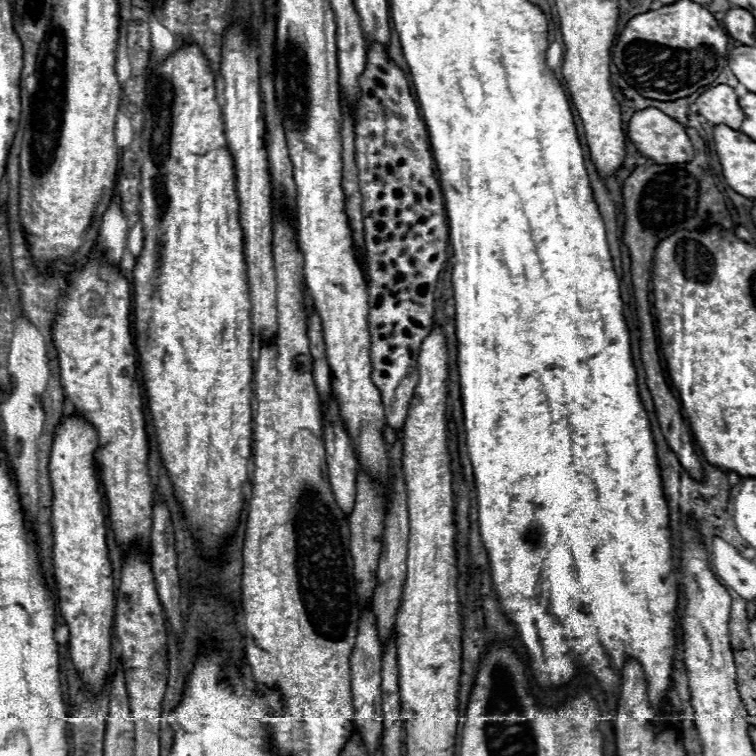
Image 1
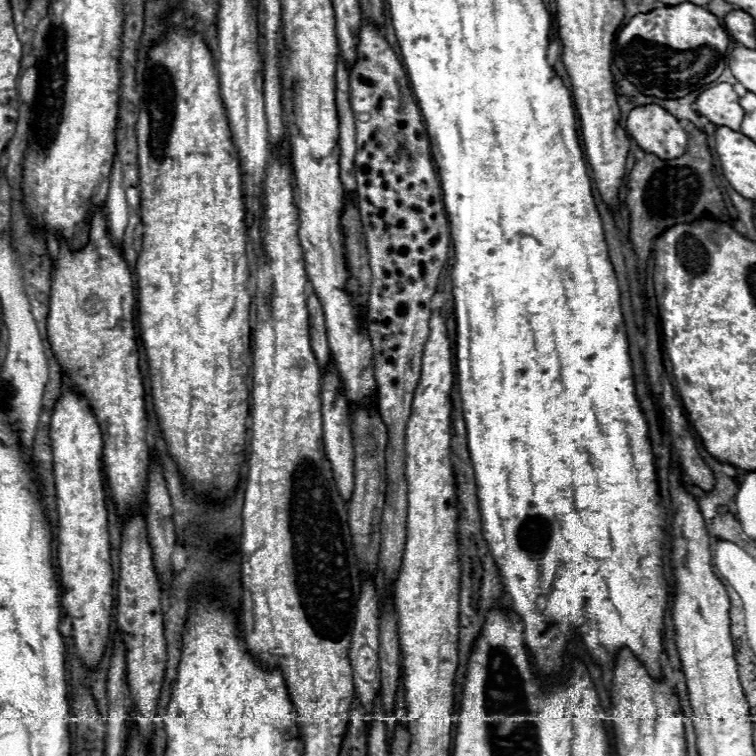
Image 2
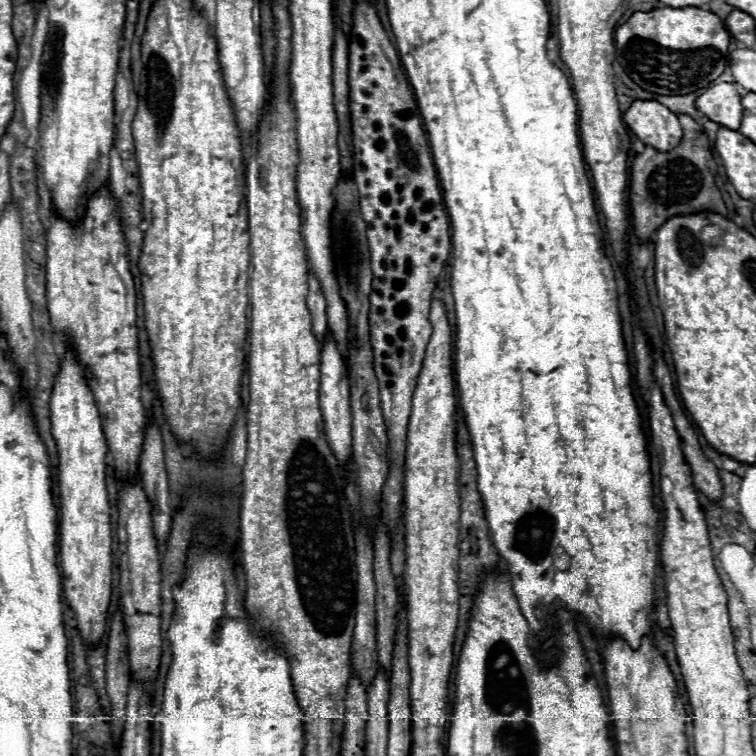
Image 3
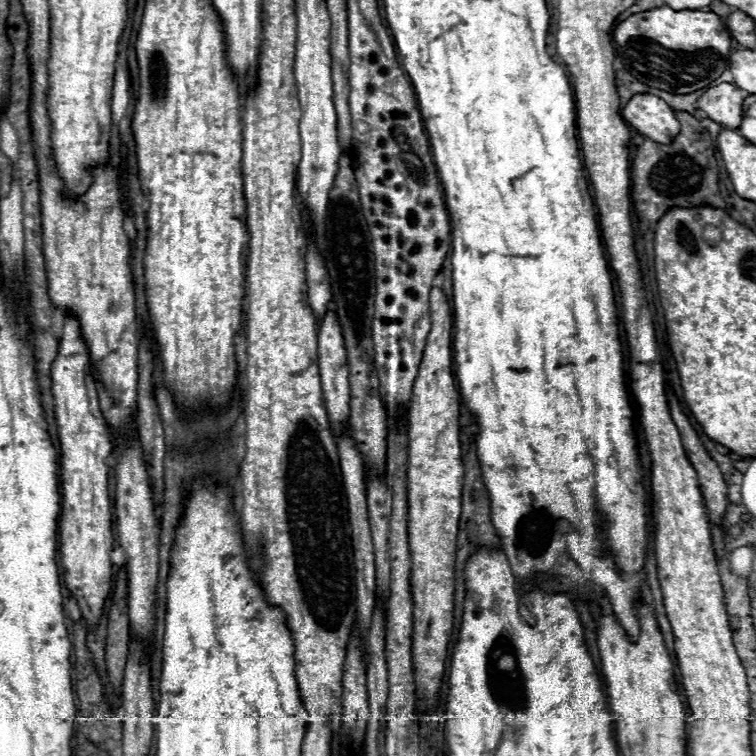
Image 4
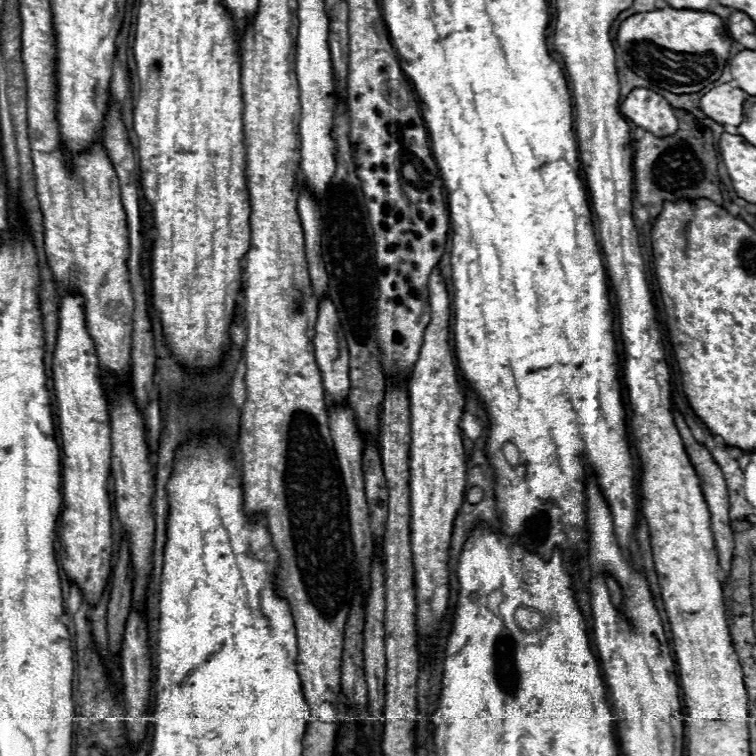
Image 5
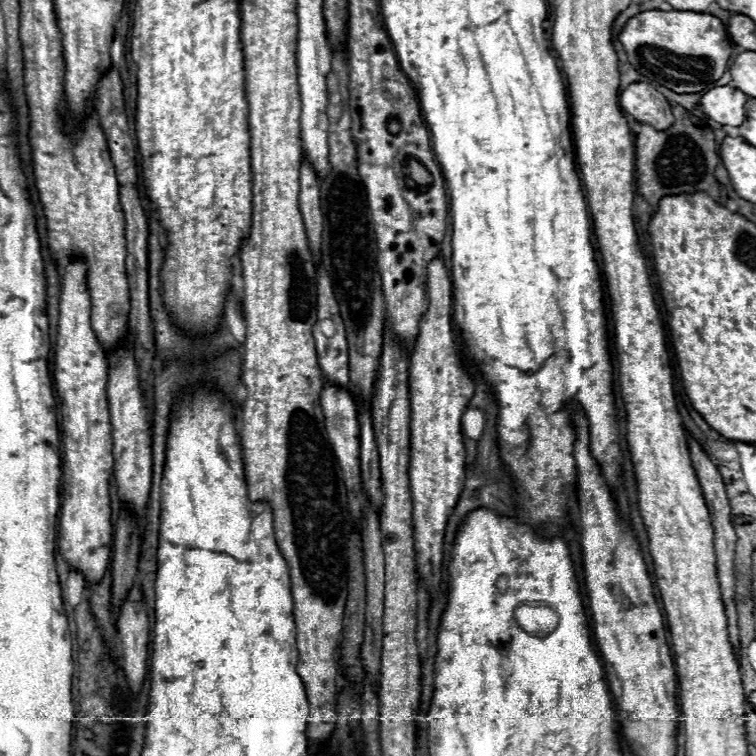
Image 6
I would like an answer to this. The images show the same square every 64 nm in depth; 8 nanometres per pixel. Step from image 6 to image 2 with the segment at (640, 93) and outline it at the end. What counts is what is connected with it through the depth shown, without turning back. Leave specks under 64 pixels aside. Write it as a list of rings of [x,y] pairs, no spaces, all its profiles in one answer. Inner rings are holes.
[[[656,104],[636,106],[628,114],[626,130],[644,152],[656,154],[660,160],[686,154],[688,136],[680,120]]]

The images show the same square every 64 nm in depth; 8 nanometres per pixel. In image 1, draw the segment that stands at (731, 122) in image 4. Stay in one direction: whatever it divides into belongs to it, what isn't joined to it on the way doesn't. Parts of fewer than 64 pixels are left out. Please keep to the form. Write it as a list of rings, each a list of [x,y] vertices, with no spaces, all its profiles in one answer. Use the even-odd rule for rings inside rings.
[[[718,84],[706,90],[704,94],[700,94],[696,100],[696,110],[710,124],[722,122],[726,126],[734,126],[734,130],[738,130],[744,120],[744,112],[738,104],[738,96],[734,94],[734,88],[726,84]]]

